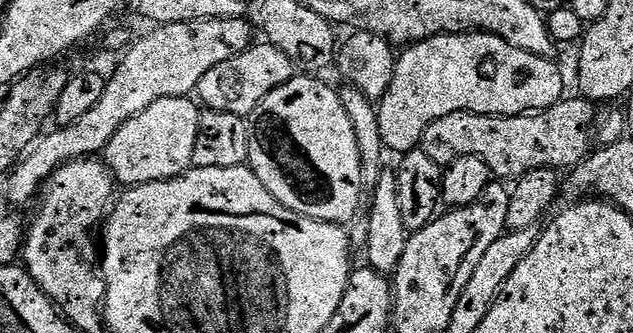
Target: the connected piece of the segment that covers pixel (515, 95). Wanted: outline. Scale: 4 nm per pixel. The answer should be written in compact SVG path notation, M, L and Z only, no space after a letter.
M441 33L435 37L429 37L427 41L416 41L413 45L403 48L399 57L394 61L394 74L392 75L392 83L388 87L388 91L377 102L376 108L378 113L380 135L382 136L385 148L392 154L405 155L419 148L422 143L424 131L432 123L436 123L436 119L444 119L444 115L452 115L453 113L479 113L480 115L488 115L489 117L520 117L531 111L541 111L552 107L558 101L563 100L562 93L562 73L554 66L555 62L549 57L537 57L528 51L524 51L520 47L512 47L512 43L508 43L504 39L500 39L494 33Z

